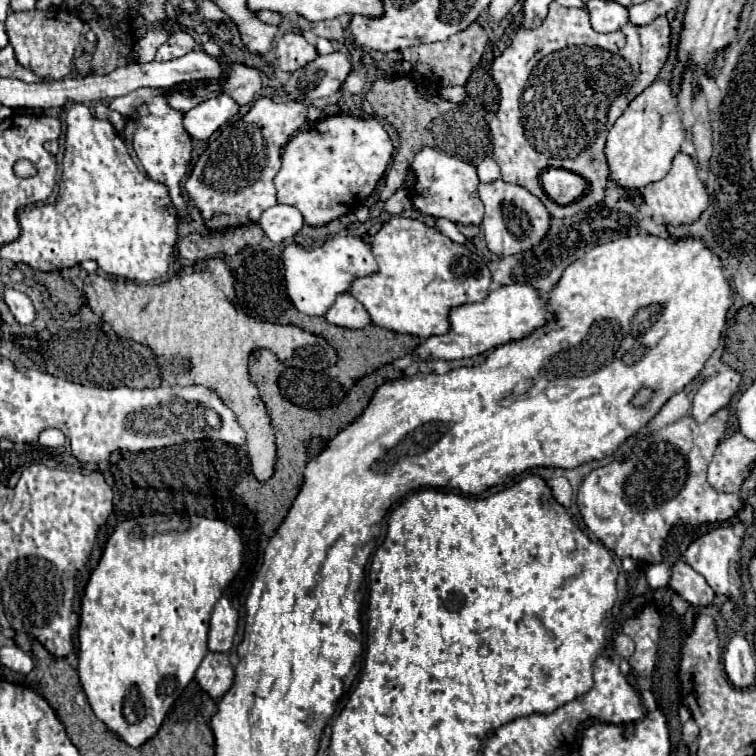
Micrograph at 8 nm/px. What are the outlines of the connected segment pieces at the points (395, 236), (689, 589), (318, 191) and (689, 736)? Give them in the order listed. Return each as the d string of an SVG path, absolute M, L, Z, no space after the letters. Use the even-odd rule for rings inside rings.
M392 216L376 234L364 234L362 240L370 244L378 270L356 278L346 292L366 308L376 326L418 338L446 334L450 308L482 302L488 294L490 270L482 256L416 218Z
M684 560L674 562L670 586L694 606L708 606L714 600L714 590L708 586L706 578L692 570L692 566L688 566Z
M328 116L318 124L314 124L310 130L304 130L292 136L290 142L286 144L282 154L282 168L274 178L274 184L278 190L278 204L288 204L298 208L306 224L310 226L328 224L330 220L356 210L370 196L370 192L376 188L378 180L382 178L392 158L392 152L394 152L394 146L390 142L390 136L378 120L374 118L362 120L352 116Z
M690 718L690 720L682 726L682 740L684 740L686 744L690 744L690 742L696 740L696 736L698 736L698 726L696 726L696 722Z

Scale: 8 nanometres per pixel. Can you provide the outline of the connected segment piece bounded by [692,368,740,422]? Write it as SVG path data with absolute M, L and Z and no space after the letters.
M724 370L716 376L710 376L696 390L692 400L692 418L696 422L704 422L716 410L728 406L732 396L736 394L740 384L740 374L736 370Z

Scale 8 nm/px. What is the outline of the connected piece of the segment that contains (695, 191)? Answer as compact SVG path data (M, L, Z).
M676 154L670 172L658 180L646 186L644 190L644 202L652 210L652 220L656 224L666 224L666 226L682 226L682 224L692 224L700 218L700 214L708 208L708 194L698 178L698 170L692 162L690 156L686 154Z

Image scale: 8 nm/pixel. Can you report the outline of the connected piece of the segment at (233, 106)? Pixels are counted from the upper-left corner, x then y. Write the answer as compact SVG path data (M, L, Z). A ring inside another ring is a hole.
M218 94L184 112L182 126L192 138L208 140L236 112L238 104L228 94Z

